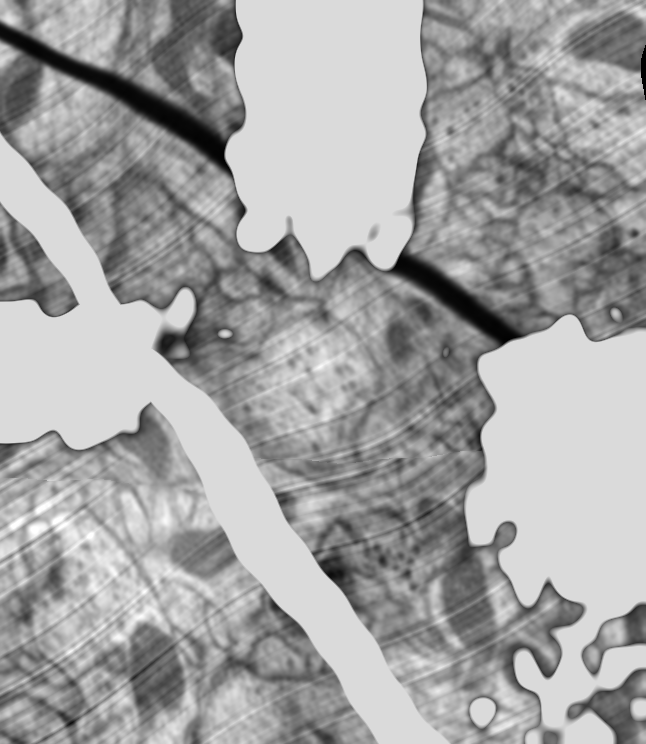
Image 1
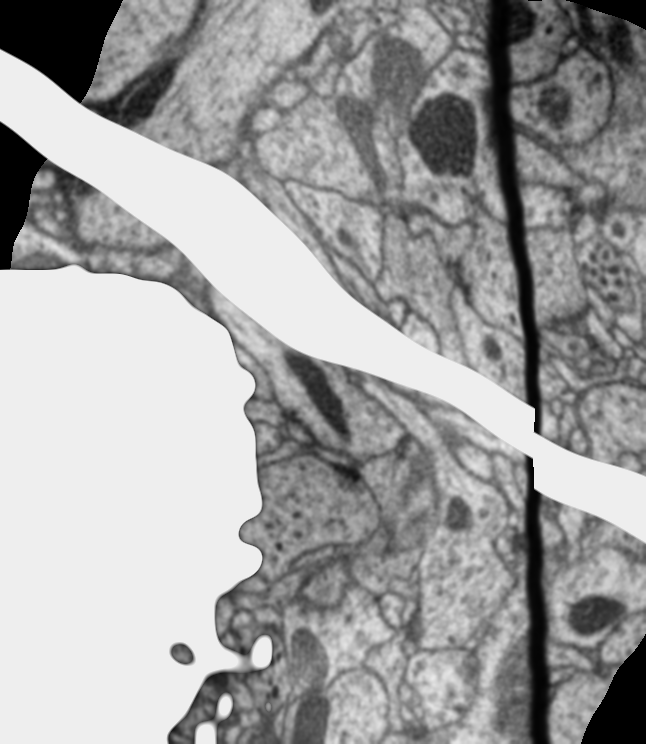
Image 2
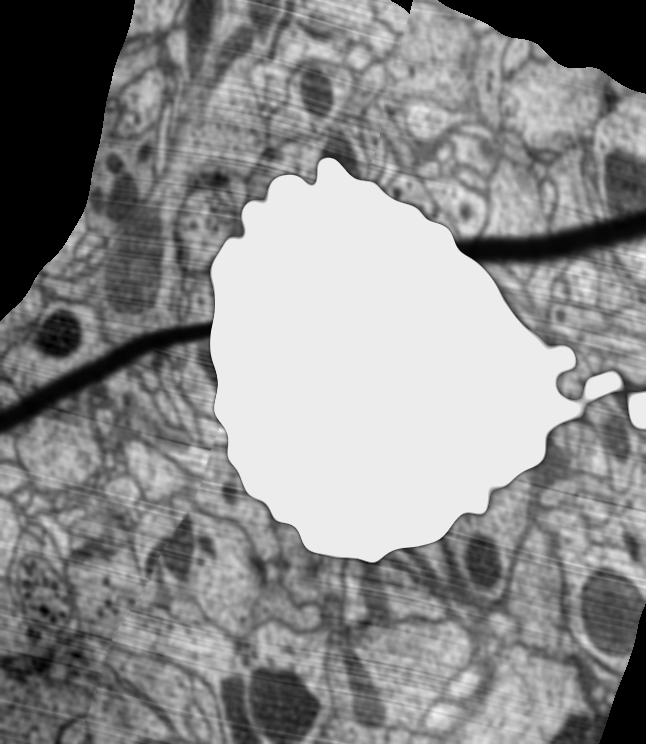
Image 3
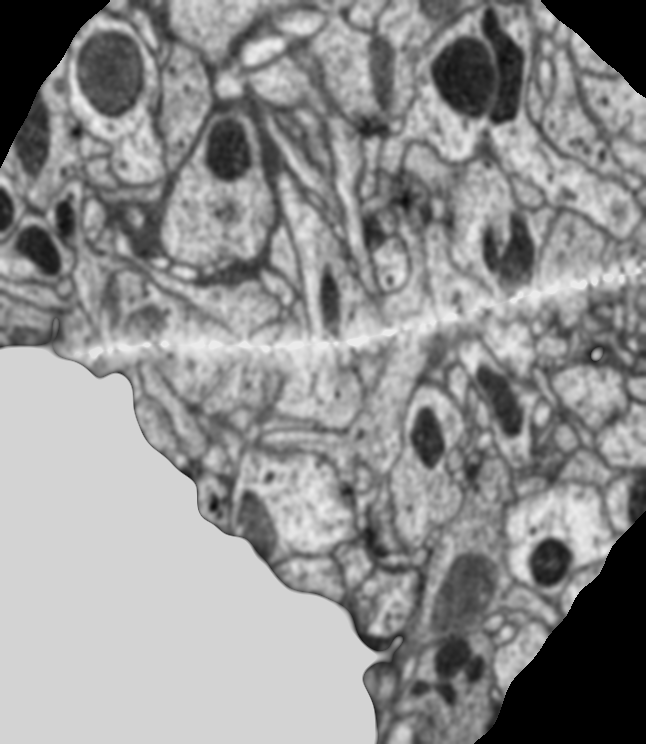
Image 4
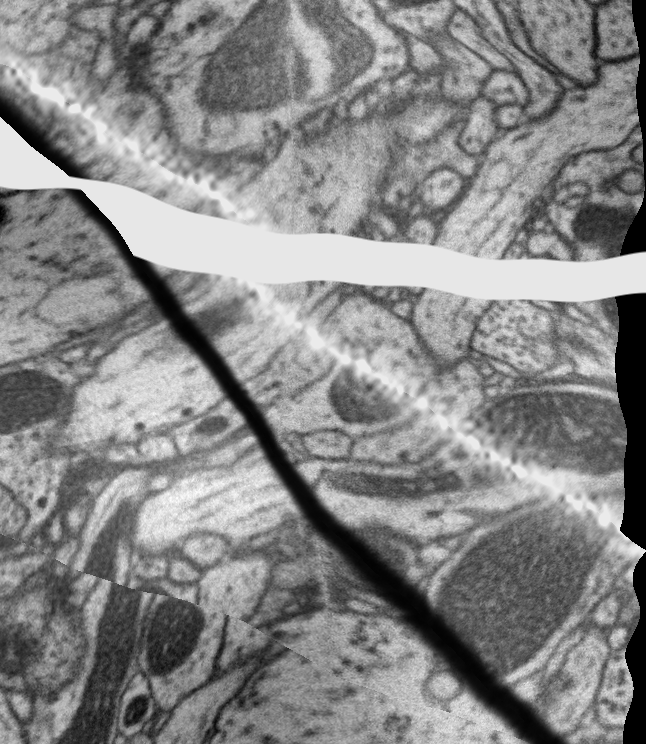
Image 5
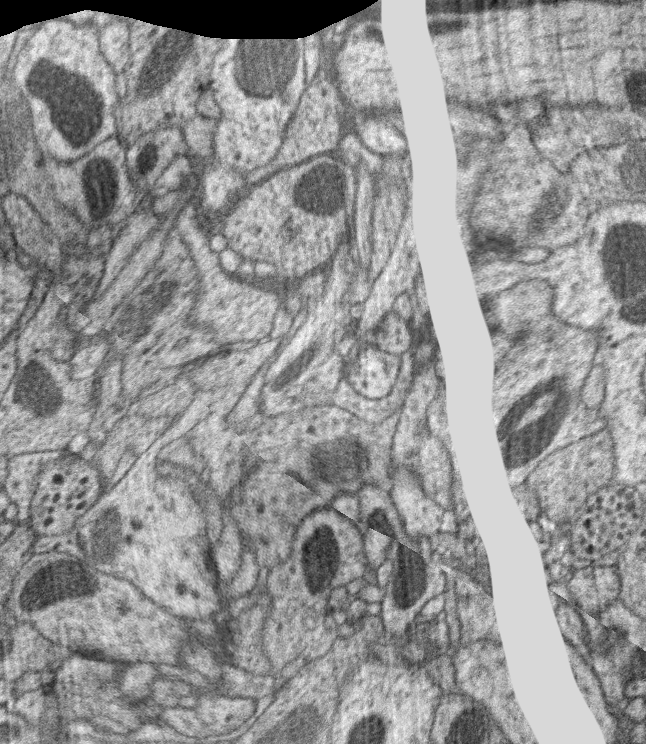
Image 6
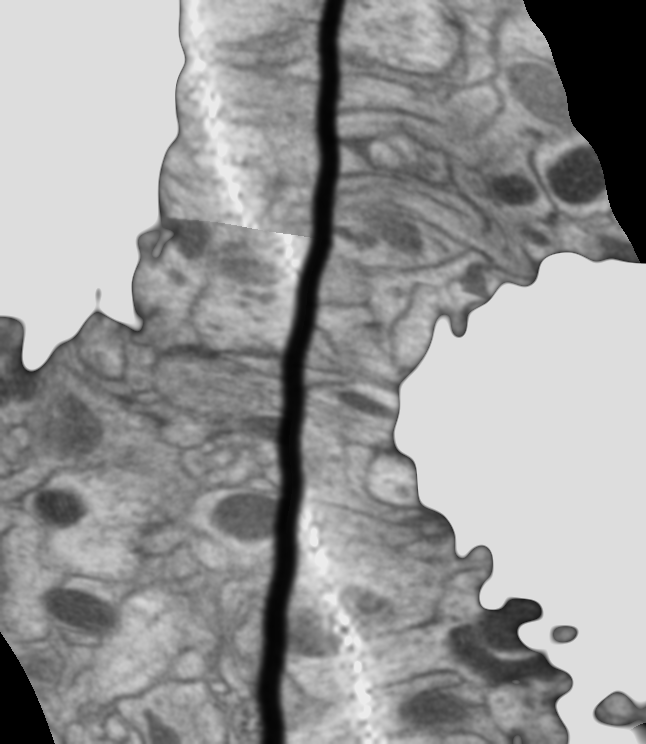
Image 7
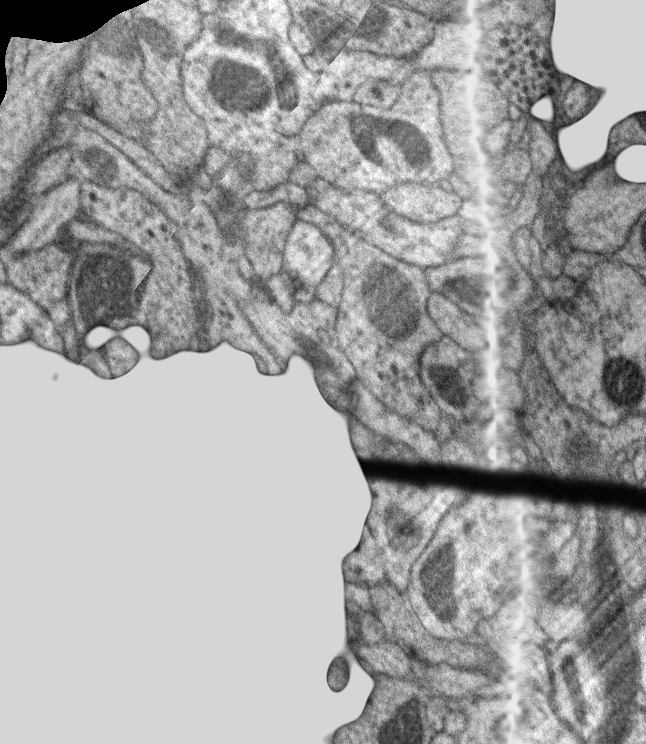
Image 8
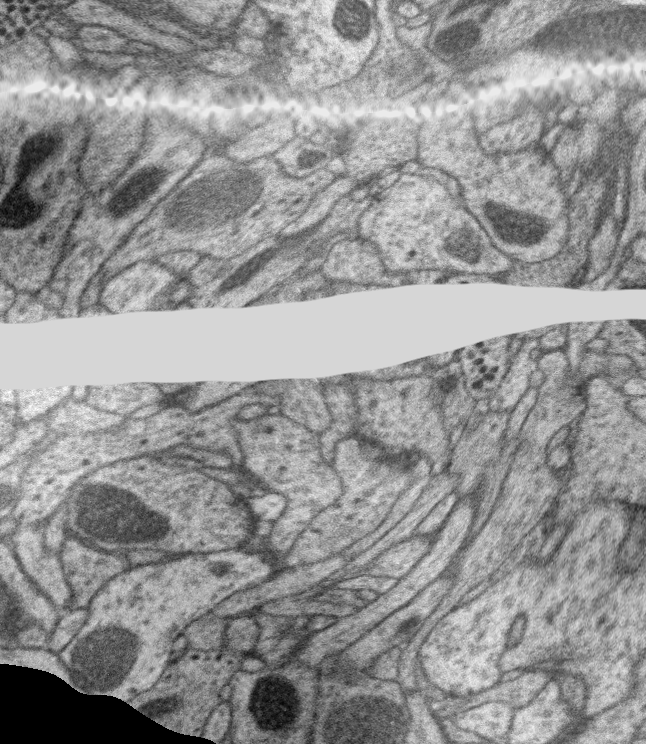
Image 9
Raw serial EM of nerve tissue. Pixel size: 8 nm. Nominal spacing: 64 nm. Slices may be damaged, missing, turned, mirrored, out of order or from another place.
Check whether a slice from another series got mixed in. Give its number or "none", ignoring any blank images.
5

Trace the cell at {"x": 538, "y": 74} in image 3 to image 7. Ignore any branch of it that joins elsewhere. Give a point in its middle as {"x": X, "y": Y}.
{"x": 258, "y": 0}

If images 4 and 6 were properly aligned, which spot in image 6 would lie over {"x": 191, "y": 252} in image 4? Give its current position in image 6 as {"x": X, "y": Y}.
{"x": 244, "y": 248}

